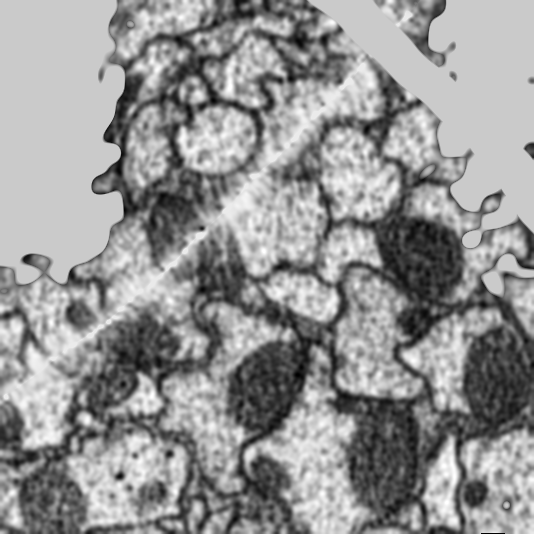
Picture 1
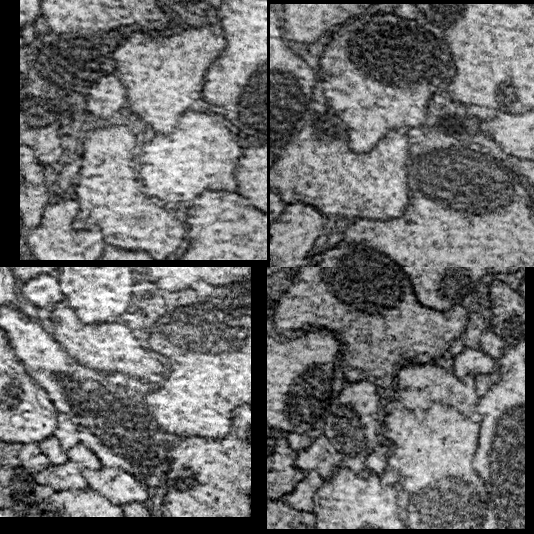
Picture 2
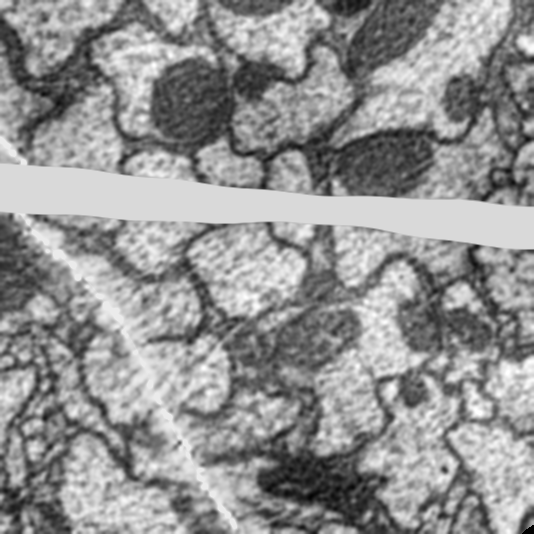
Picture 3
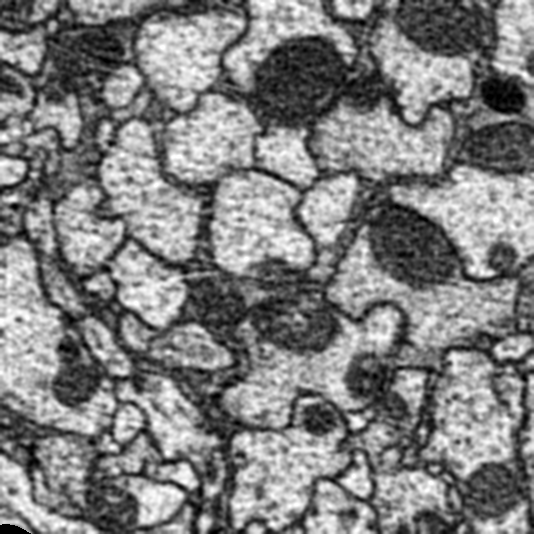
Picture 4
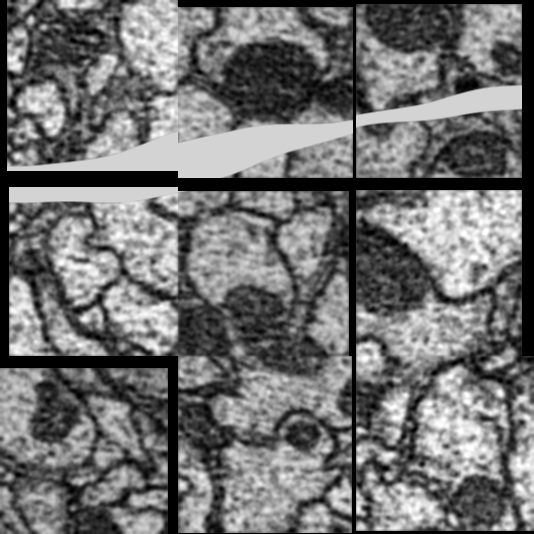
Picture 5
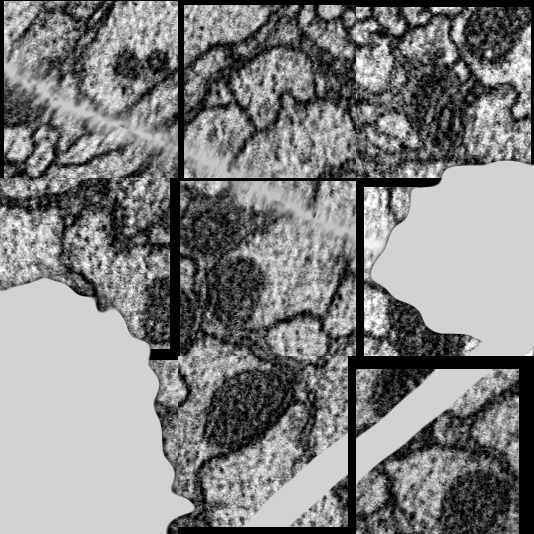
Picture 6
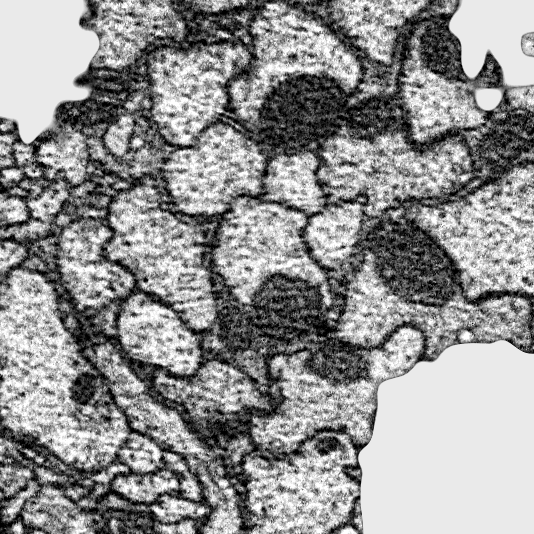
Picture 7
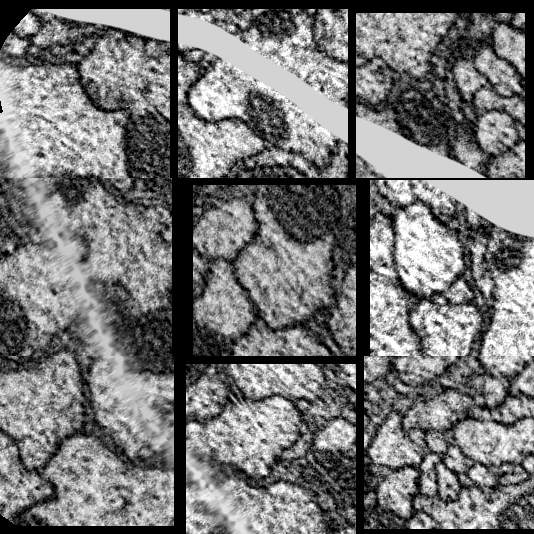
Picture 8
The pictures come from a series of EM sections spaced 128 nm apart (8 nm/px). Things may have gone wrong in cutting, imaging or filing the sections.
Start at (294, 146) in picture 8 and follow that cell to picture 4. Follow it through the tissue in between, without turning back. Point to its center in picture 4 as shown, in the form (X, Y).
(295, 348)

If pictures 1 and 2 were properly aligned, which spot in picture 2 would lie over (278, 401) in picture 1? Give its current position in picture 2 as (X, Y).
(379, 267)

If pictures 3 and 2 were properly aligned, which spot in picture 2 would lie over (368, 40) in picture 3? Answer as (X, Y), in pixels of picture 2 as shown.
(444, 172)

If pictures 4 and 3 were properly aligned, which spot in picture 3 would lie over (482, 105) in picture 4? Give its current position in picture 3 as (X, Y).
(354, 16)

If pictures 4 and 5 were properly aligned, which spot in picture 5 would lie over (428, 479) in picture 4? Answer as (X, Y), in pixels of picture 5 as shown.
(415, 486)

